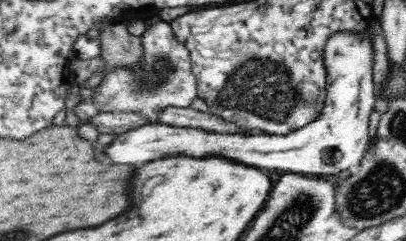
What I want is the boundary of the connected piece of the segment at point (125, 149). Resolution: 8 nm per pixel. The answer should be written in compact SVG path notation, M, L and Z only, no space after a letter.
M339 32L333 34L327 44L325 44L325 65L327 65L327 80L325 88L325 102L321 114L317 120L310 122L299 130L291 134L277 136L269 134L251 134L251 136L241 136L240 134L211 134L202 130L192 128L177 128L167 124L141 125L127 132L115 135L113 142L103 150L103 154L111 160L111 164L133 164L141 166L145 162L163 158L167 154L193 154L193 156L203 156L203 154L223 154L223 156L239 161L257 168L263 168L269 173L274 170L289 170L290 173L319 176L320 174L336 174L339 171L350 169L360 165L360 160L364 157L364 152L370 143L369 118L375 106L374 84L372 81L372 56L371 41L368 33L365 36L351 34L350 32Z

